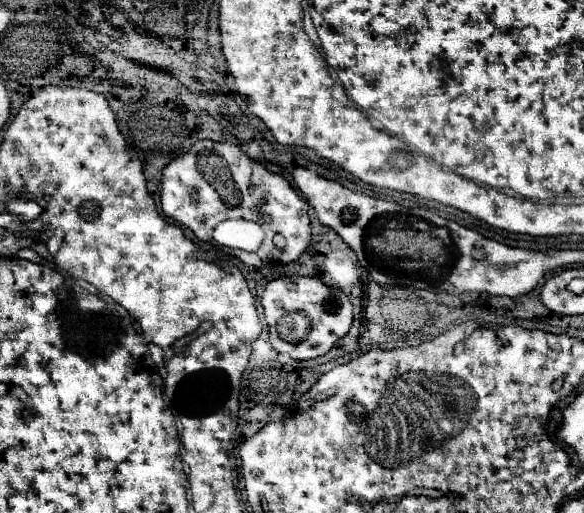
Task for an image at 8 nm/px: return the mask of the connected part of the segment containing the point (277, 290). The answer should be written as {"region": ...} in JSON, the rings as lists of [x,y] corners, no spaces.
{"region":[[[279,277],[267,283],[261,297],[265,321],[269,325],[269,341],[273,349],[303,361],[325,355],[341,337],[345,337],[353,323],[353,309],[349,297],[327,287],[317,277]]]}

